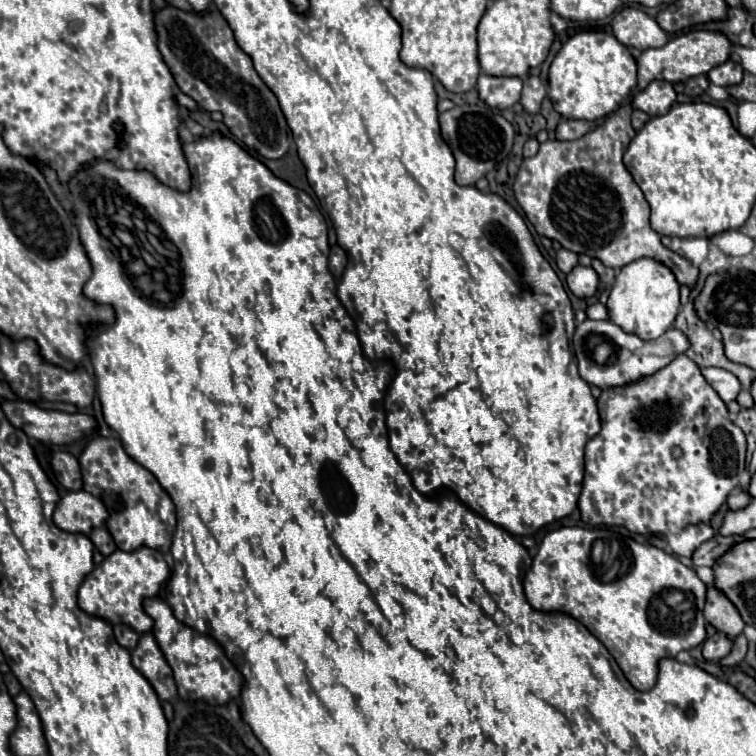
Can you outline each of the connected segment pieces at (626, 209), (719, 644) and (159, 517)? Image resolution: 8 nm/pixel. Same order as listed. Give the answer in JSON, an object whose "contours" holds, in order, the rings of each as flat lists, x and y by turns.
{"contours":[[[625,102,603,126,579,140,543,142,539,152,521,164,513,184,515,198,537,234,557,240,563,248,599,258,605,266,625,266,649,256,669,266,679,284,695,288,699,268,661,244,649,222,649,204,623,166,623,152,633,136,631,106]],[[715,632,713,636,709,636,705,642,703,642,703,658,705,660,713,660,713,662,719,662,723,660,733,648,733,640,727,638,727,634,723,632]],[[93,438,85,452,79,456,81,472,83,472,83,488,109,508,107,530,121,550,137,550,139,546,151,546,163,554,171,548,171,536,175,528,173,502,167,492,159,486,155,476,139,466,125,450,121,440,117,438]]]}

